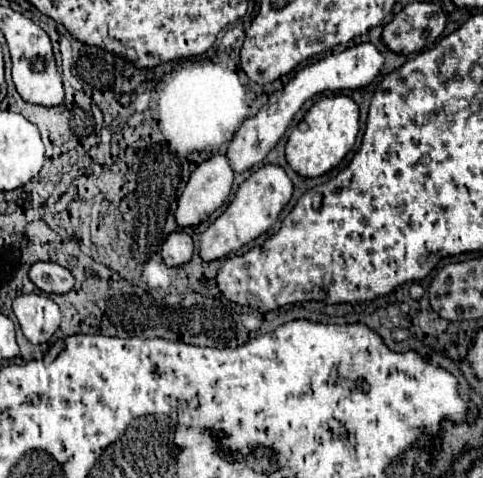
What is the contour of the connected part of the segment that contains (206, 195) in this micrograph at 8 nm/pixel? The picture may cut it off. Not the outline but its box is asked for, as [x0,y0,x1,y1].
[176,155,232,227]

